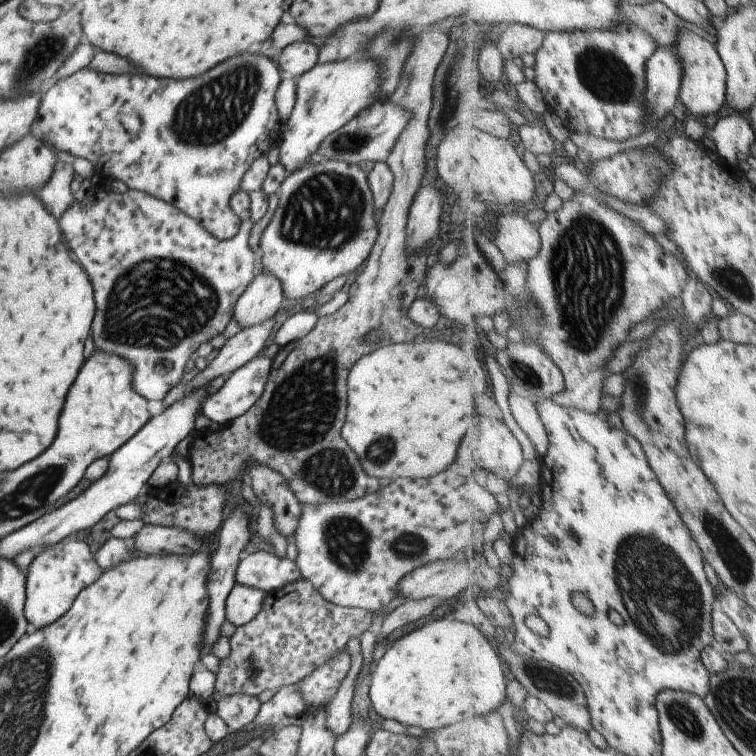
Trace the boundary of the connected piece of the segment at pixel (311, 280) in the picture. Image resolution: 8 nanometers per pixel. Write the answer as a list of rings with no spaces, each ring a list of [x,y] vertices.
[[[324,158],[324,160],[317,164],[310,164],[308,167],[287,173],[286,178],[282,181],[278,189],[278,196],[279,204],[275,214],[260,237],[259,248],[256,253],[256,264],[258,265],[259,272],[266,272],[266,274],[270,272],[270,274],[274,274],[280,280],[282,290],[284,290],[284,296],[290,300],[303,299],[308,294],[312,295],[318,288],[322,288],[327,282],[330,282],[330,280],[338,276],[346,275],[352,279],[361,271],[366,260],[368,260],[368,255],[374,246],[374,242],[376,242],[376,238],[378,238],[379,215],[374,210],[374,198],[372,198],[367,173],[359,165],[351,165],[346,164],[346,162],[340,162],[339,160],[328,160]]]

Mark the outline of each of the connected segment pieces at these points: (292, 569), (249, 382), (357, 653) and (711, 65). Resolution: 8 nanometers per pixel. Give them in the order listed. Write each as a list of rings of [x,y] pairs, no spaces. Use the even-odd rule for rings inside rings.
[[[254,552],[244,560],[240,560],[235,571],[237,584],[268,593],[299,579],[301,575],[295,562],[286,557],[279,558],[275,552]]]
[[[258,355],[230,374],[230,378],[204,402],[202,414],[216,424],[228,424],[242,416],[264,392],[272,359]]]
[[[352,636],[347,642],[348,652],[352,654],[352,666],[337,691],[336,696],[326,705],[325,728],[332,734],[340,736],[352,725],[352,701],[355,681],[363,666],[363,656],[360,650],[359,638]]]
[[[685,29],[681,31],[673,46],[681,52],[685,62],[685,80],[681,89],[682,103],[695,116],[707,117],[722,112],[726,102],[729,102],[729,70],[716,44]]]

